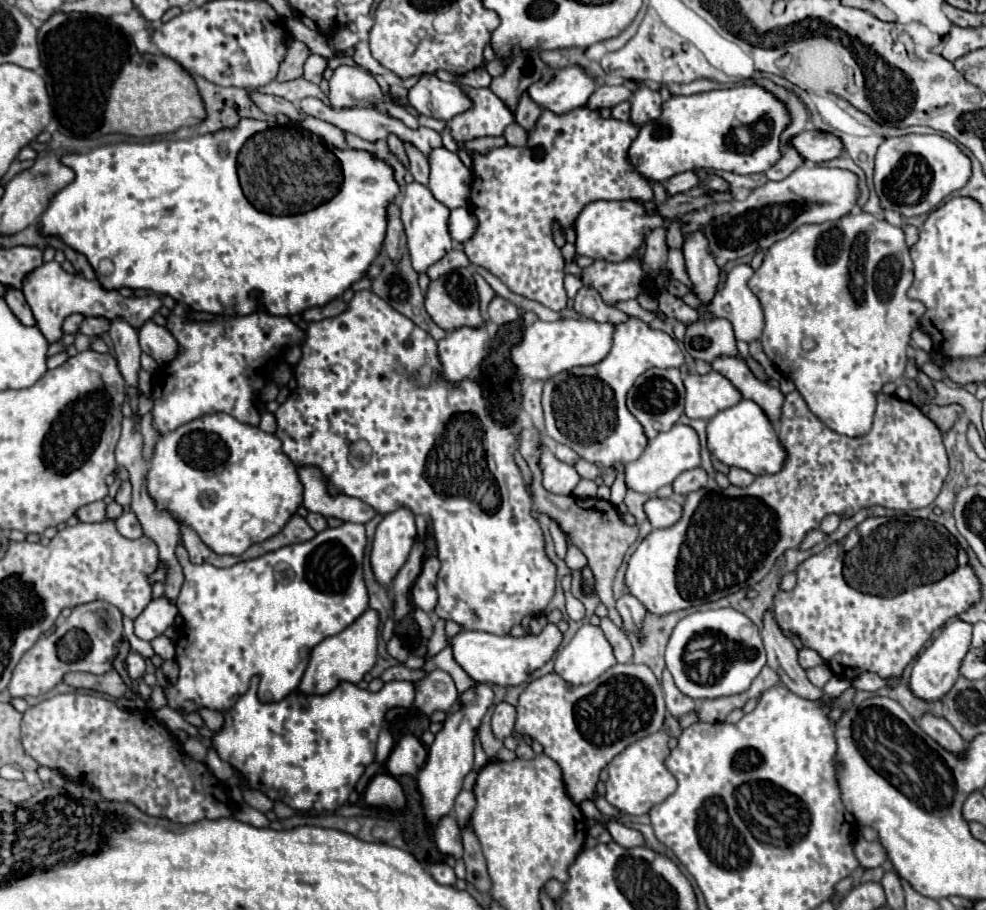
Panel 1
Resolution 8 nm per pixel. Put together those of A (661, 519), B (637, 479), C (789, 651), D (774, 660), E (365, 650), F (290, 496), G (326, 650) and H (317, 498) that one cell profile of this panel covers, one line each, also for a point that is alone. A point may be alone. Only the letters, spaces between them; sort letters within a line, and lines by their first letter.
A
B
C D
E G
F
H

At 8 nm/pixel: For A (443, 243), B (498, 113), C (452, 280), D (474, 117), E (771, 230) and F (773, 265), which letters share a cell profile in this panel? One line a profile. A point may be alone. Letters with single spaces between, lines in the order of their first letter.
A
B D
C
E
F

